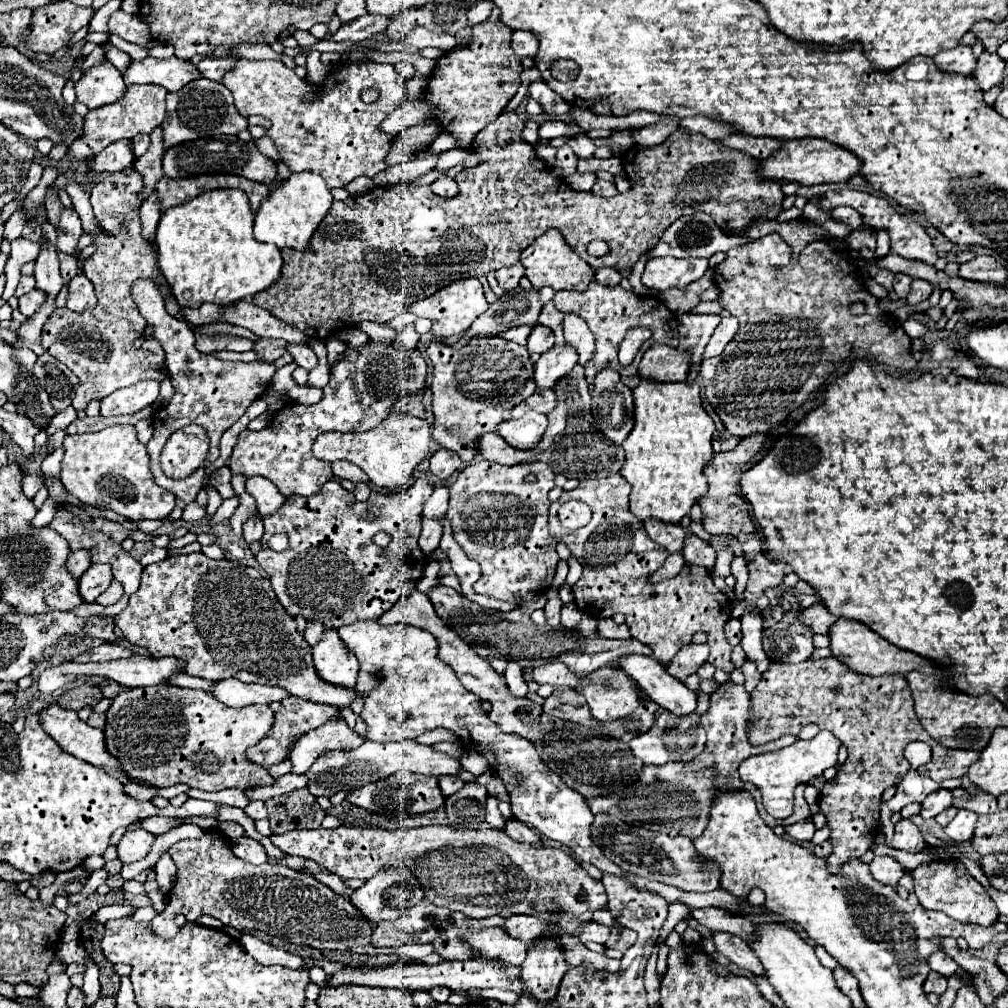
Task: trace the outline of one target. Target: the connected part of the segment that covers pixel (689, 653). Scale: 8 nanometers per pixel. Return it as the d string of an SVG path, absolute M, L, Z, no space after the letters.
M687 644L667 664L667 672L677 680L685 680L689 674L695 674L699 670L707 656L709 656L707 644Z

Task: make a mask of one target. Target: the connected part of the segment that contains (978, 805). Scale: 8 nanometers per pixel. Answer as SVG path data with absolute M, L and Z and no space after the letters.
M973 794L969 798L955 798L953 800L955 808L967 808L975 814L991 814L997 810L997 798L991 798L991 794Z

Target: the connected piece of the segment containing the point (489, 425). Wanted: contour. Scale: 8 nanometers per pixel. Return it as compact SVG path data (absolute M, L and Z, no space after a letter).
M479 340L467 344L465 350L453 350L443 342L427 346L425 354L433 362L433 438L447 450L459 454L463 462L471 462L477 456L477 442L487 432L497 432L499 420L505 414L529 398L535 392L533 364L527 358L517 356L517 346L509 346L505 340Z

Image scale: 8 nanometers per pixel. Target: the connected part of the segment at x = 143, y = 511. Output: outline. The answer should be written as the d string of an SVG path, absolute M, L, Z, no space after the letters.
M111 426L101 432L93 434L77 434L67 436L65 442L65 456L61 460L61 482L69 494L73 494L81 504L95 506L95 508L107 508L115 510L117 514L123 514L125 518L139 522L139 520L163 520L173 508L175 498L169 490L163 490L155 484L151 474L151 462L145 444L137 440L135 426Z

